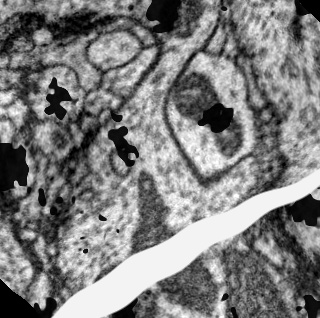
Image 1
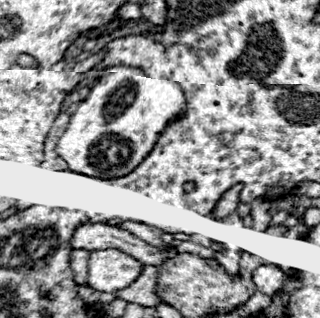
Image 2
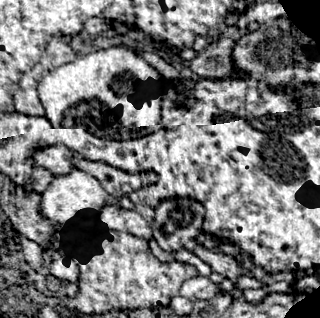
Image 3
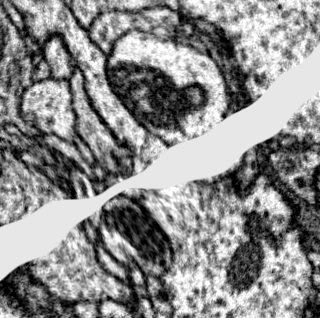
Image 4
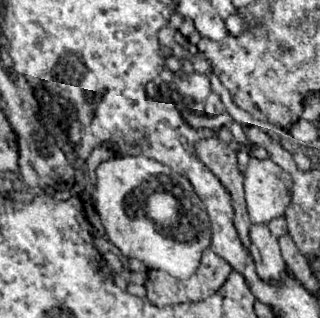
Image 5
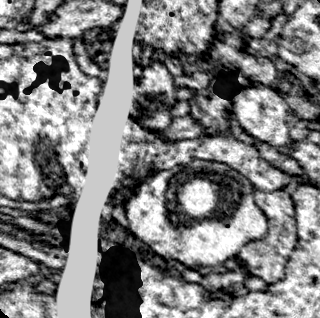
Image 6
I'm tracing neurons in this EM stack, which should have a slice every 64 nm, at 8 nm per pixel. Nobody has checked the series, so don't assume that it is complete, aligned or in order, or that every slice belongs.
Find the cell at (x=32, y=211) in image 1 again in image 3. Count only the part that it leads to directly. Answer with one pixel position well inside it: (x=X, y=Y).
(x=117, y=272)

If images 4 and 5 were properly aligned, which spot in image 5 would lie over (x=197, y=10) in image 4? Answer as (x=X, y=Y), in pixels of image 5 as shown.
(x=131, y=297)

